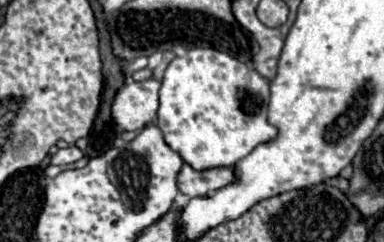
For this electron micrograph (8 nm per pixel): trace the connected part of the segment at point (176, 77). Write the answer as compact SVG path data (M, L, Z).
M190 49L184 57L176 57L164 73L160 87L158 127L166 145L174 149L192 169L204 171L214 167L234 167L254 147L270 143L278 137L278 129L268 123L268 101L270 83L254 67L216 49Z

